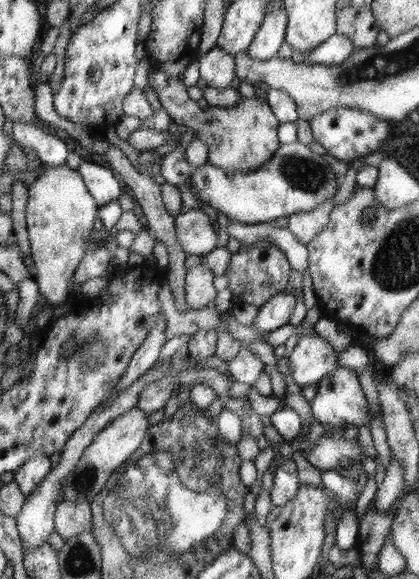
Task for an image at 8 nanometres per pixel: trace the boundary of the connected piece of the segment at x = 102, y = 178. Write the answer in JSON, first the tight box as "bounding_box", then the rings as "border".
{"bounding_box":[77,160,125,207],"border":[[[82,160],[77,171],[80,173],[87,191],[101,207],[117,201],[125,192],[122,183],[118,181],[111,168],[102,167],[93,161]]]}

